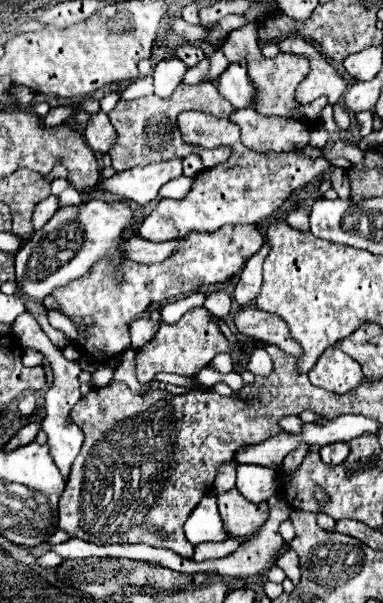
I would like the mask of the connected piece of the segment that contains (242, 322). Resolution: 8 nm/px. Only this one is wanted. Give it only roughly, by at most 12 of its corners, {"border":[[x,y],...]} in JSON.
{"border":[[246,306],[234,316],[238,332],[300,356],[286,322]]}

